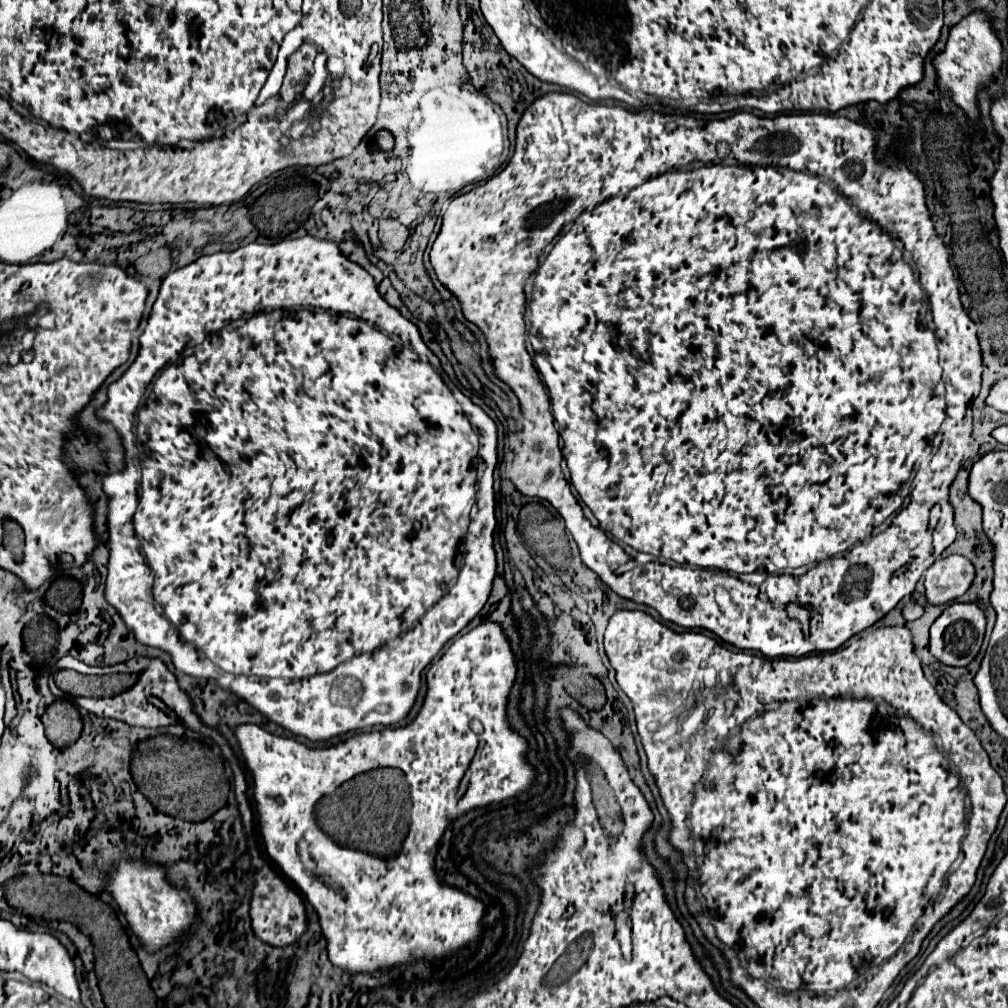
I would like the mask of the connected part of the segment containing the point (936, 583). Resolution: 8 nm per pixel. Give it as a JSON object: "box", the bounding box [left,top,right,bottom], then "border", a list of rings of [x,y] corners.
{"box":[924,556,974,606],"border":[[[948,556],[938,558],[924,574],[926,600],[932,606],[948,604],[962,596],[974,580],[974,566],[968,558]]]}

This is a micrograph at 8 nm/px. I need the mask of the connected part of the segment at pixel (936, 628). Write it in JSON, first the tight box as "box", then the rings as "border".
{"box":[930,602,986,666],"border":[[[954,602],[944,608],[944,612],[936,618],[936,622],[930,628],[930,652],[942,664],[968,666],[980,652],[980,646],[984,640],[984,628],[986,628],[986,618],[976,604]]]}

